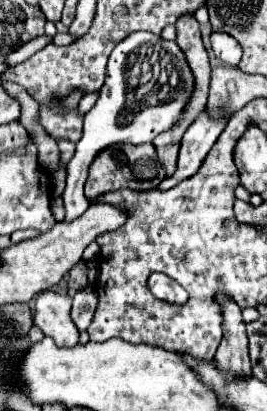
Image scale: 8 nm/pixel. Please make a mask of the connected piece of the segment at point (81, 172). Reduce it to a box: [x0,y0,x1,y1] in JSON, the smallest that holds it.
[64,33,194,221]

